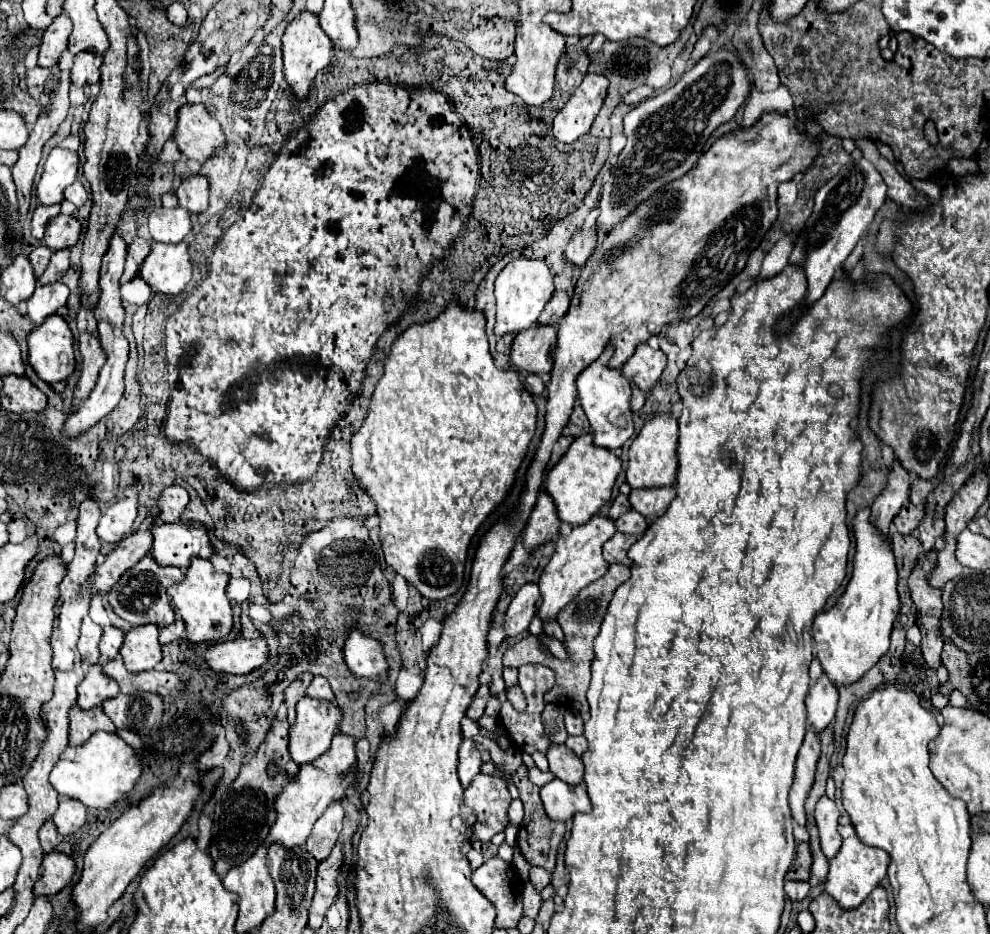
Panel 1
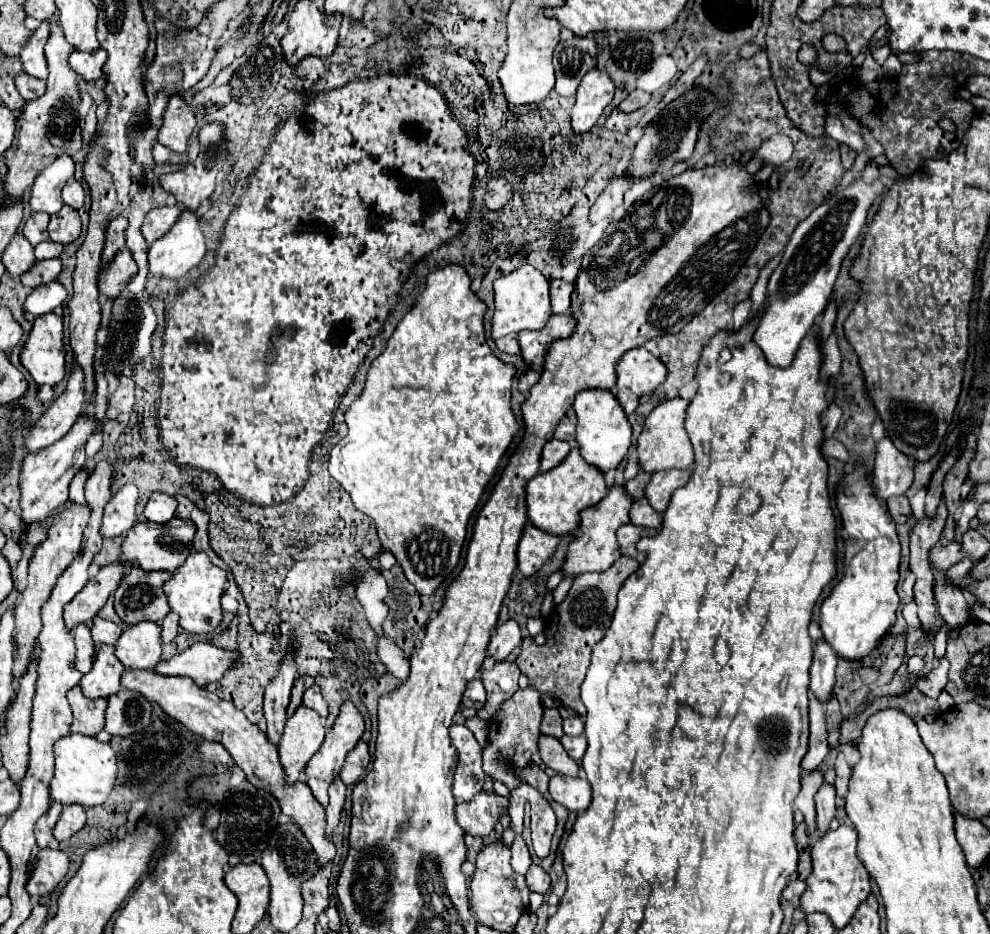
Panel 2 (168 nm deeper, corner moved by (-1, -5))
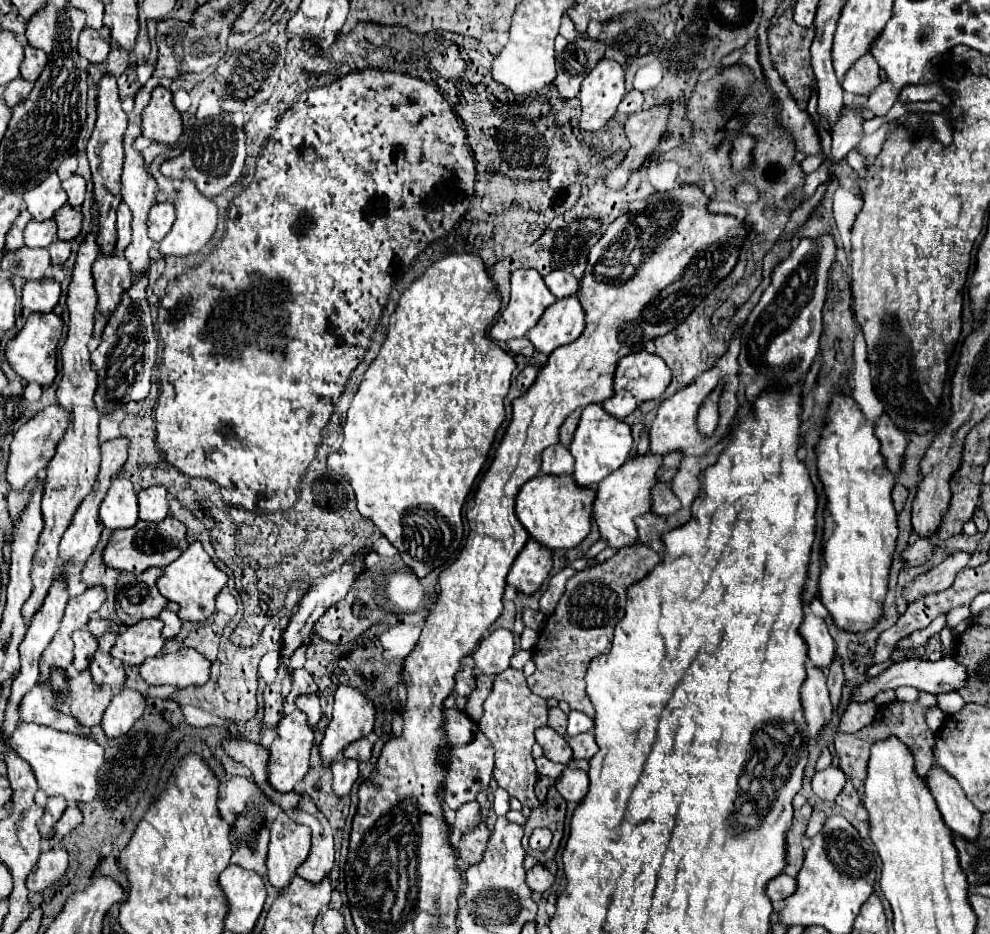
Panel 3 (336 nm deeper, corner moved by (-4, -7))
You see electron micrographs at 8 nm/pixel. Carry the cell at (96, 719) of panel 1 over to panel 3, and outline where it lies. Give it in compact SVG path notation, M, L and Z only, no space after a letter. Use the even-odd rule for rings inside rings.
M84 670L76 678L70 678L68 688L70 688L72 716L88 728L100 724L102 714L108 708L108 702L112 700L110 686L92 684L90 670Z

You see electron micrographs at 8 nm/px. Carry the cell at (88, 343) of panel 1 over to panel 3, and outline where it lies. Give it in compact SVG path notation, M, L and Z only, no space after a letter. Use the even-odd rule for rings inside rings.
M54 404L54 406L46 406L34 418L30 418L14 434L14 440L12 440L12 446L10 446L8 472L6 472L6 480L8 480L10 488L22 490L32 478L38 476L40 470L44 470L48 466L48 462L52 460L52 454L56 454L58 440L64 436L64 426L68 426L68 410Z

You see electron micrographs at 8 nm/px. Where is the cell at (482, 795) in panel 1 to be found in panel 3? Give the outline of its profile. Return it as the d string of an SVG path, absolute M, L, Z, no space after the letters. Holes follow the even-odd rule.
M476 800L464 804L464 806L460 806L460 810L456 810L454 828L460 830L462 834L466 834L468 830L474 830L480 822L482 822L482 814L480 814L480 804Z

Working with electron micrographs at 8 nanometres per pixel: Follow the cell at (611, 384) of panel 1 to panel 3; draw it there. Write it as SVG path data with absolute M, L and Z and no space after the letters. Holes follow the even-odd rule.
M590 404L584 408L580 424L574 432L574 440L570 444L570 452L576 460L574 464L574 480L578 486L596 486L610 472L620 468L632 450L632 430L624 420L610 416L600 404Z

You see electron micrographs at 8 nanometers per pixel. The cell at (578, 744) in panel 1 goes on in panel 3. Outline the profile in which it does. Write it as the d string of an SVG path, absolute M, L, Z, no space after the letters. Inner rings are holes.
M584 732L584 734L578 734L574 738L566 738L566 740L568 740L576 760L582 760L582 758L590 760L598 752L598 744L596 744L592 732Z

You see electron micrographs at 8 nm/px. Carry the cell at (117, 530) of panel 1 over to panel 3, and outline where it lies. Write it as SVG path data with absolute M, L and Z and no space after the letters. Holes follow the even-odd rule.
M114 478L112 486L100 504L100 520L108 530L124 530L138 522L138 496L132 482Z

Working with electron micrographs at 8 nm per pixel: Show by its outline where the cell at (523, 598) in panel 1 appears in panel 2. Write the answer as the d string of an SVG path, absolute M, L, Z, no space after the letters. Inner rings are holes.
M507 620L505 624L495 628L495 634L491 636L487 646L487 654L497 662L503 662L517 644L521 644L519 624L515 620Z

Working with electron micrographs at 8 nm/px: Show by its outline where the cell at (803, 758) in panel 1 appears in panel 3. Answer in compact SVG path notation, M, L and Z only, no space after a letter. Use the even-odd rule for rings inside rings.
M808 666L808 678L802 684L802 706L804 706L804 718L810 728L810 736L818 738L822 728L828 726L832 718L832 704L828 698L826 688L826 676L822 670Z

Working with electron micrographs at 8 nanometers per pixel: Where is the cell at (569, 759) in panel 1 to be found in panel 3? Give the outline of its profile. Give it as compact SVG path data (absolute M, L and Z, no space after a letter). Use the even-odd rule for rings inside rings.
M544 726L536 730L536 742L542 746L544 756L552 762L560 762L560 764L568 764L572 760L572 750L568 746L568 742L554 732L552 728Z

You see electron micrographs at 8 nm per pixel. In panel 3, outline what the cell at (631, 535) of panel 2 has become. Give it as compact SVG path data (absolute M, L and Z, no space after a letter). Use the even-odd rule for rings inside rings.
M684 508L676 516L668 516L668 518L662 518L662 516L656 516L656 514L648 512L640 518L636 518L636 528L638 528L640 542L646 544L648 548L656 550L658 554L662 554L664 544L660 540L660 534L686 524L688 518L690 518L690 510L684 510Z

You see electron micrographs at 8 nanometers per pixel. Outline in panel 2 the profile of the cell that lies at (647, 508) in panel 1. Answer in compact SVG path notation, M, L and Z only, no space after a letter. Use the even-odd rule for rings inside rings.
M661 470L655 472L651 482L645 488L645 496L649 498L649 504L657 512L665 512L671 500L671 494L685 486L687 480L691 478L691 470Z

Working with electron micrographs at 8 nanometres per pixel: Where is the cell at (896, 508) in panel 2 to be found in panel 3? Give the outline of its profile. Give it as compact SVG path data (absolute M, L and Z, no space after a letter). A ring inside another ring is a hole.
M896 482L894 490L892 490L892 500L894 500L894 508L896 508L898 512L902 512L906 498L908 498L908 490L906 490L900 482Z

